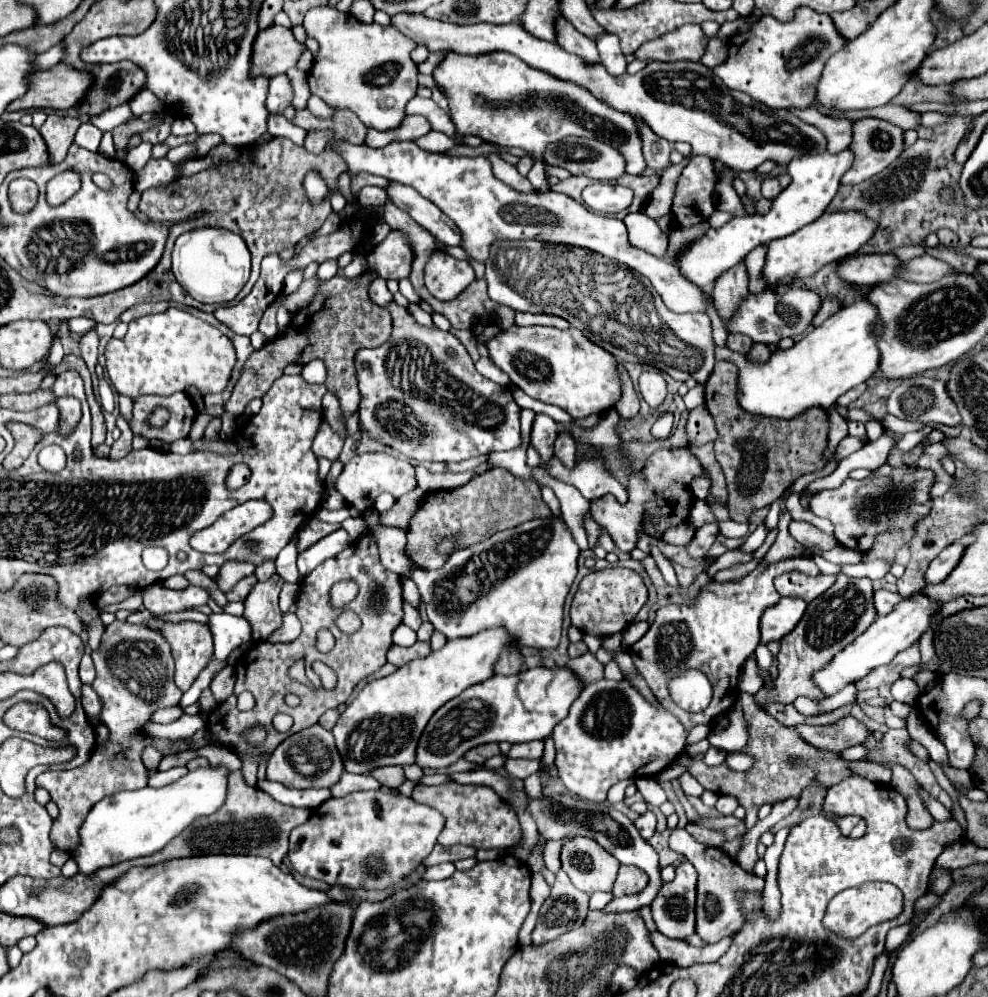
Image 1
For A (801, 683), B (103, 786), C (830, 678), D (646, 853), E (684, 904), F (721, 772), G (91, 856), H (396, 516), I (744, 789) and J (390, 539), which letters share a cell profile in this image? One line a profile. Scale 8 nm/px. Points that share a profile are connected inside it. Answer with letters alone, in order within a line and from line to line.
A
B
C
D
E
F I
G
H
J

